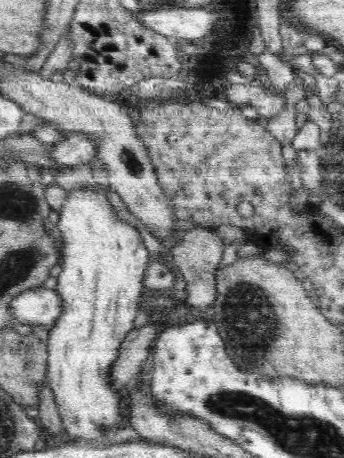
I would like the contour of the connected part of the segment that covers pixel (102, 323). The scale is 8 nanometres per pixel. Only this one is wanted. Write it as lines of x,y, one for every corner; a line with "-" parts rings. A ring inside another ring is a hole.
87,187
68,191
58,212
59,220
55,223
63,244
60,250
61,273
57,275
54,289
63,298
63,311
51,325
45,342
48,354
46,379
53,390
67,439
95,439
103,435
113,439
119,426
127,425
127,418
120,411
119,391
110,384
109,372
121,343
134,329
133,320
146,293
143,284
145,269
153,255
147,251
139,230
119,218
107,195
107,191

